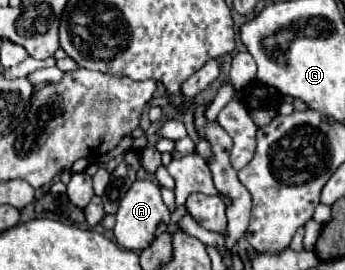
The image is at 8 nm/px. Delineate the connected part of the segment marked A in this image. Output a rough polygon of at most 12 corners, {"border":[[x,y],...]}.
{"border":[[137,180],[119,204],[117,244],[141,252],[171,218],[161,190]]}

